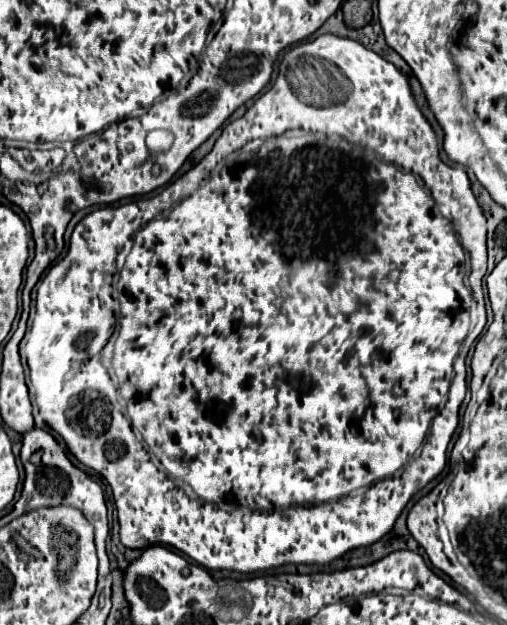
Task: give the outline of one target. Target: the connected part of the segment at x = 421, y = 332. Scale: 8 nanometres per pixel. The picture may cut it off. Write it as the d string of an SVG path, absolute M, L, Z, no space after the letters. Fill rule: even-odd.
M322 34L322 36L318 36L318 38L316 38L316 40L312 40L312 42L304 42L304 44L300 44L300 46L296 46L296 48L292 48L292 50L290 50L290 52L288 52L288 54L286 54L286 56L284 56L284 58L282 58L282 62L280 62L280 72L278 72L278 78L276 78L276 82L274 82L274 86L272 86L272 88L270 88L270 90L268 90L268 92L266 92L266 94L262 94L262 96L260 96L260 98L258 98L258 100L256 100L256 102L254 102L254 104L252 104L252 108L248 108L248 112L246 112L246 114L244 114L244 116L242 116L242 118L238 118L238 120L234 120L234 122L230 122L230 124L228 124L228 126L226 126L226 128L224 128L224 132L222 132L222 136L220 136L220 138L218 138L218 140L216 140L216 144L214 144L214 148L212 148L212 152L210 152L210 154L208 154L208 156L206 156L206 158L204 158L204 160L202 160L202 162L200 162L200 164L198 164L198 166L196 166L196 168L192 168L192 170L190 170L190 172L186 172L186 174L184 174L184 176L182 176L182 178L178 178L178 180L176 180L176 182L172 182L172 184L170 184L170 186L168 186L168 188L166 188L166 190L164 190L164 192L160 192L160 194L156 194L156 196L152 196L152 198L142 198L142 200L138 200L138 202L126 202L126 204L120 204L120 206L106 206L106 208L98 208L98 210L94 210L94 212L92 212L92 214L88 214L88 216L86 216L86 218L84 218L84 220L82 220L82 222L80 222L80 224L78 224L78 226L76 226L76 228L74 228L74 232L72 232L72 238L70 238L70 248L68 248L68 252L66 252L66 256L64 256L64 258L62 258L62 260L60 260L60 262L58 262L58 264L54 264L54 266L52 266L52 268L50 268L50 272L48 272L48 276L46 276L46 278L44 278L44 280L42 280L42 284L40 284L40 290L38 290L38 310L36 310L36 318L34 318L34 324L32 324L32 334L30 334L30 335L29 335L29 337L28 337L28 338L27 338L27 339L24 339L24 340L23 340L23 339L22 339L22 341L21 341L21 343L20 343L20 348L19 348L19 353L20 353L20 357L21 357L21 358L22 358L22 357L25 357L25 358L26 358L26 360L27 360L27 363L28 363L28 366L30 366L30 373L29 373L29 379L25 379L25 380L26 380L26 384L27 384L27 387L28 387L28 389L29 389L29 394L30 394L30 399L31 399L31 401L32 401L32 402L33 402L33 403L36 403L36 404L38 404L38 410L40 410L40 415L39 415L39 414L36 414L36 415L33 415L33 417L34 417L34 422L35 422L35 424L36 424L36 426L38 426L38 424L48 424L48 426L50 426L50 428L52 428L52 429L50 429L50 428L49 428L49 427L48 427L48 426L47 426L47 425L46 425L46 426L45 426L45 427L44 427L44 428L48 428L48 429L49 429L49 430L54 430L54 432L56 432L56 434L58 434L58 436L60 436L60 438L62 438L62 440L64 440L64 442L66 442L66 446L68 446L68 450L70 450L70 452L72 452L72 454L74 454L74 456L76 456L76 458L78 458L78 460L80 460L80 462L82 462L82 464L84 464L84 466L88 466L88 468L92 468L92 470L96 470L96 472L98 472L98 474L102 474L102 476L104 476L104 478L106 478L106 480L108 480L108 484L110 484L110 486L112 486L112 496L114 496L114 504L116 504L116 510L118 510L118 522L120 522L120 542L122 542L122 544L124 544L124 546L126 546L126 548L148 548L148 546L152 546L152 544L168 544L168 546L174 546L174 548L176 548L176 550L180 550L180 552L184 552L184 554L186 554L186 556L190 556L190 558L192 558L192 560L196 560L196 562L198 562L198 564L200 564L200 566L204 566L204 568L208 568L208 570L230 570L230 572L240 572L240 574L250 574L250 572L260 572L260 570L270 570L270 568L276 568L276 566L284 566L284 564L330 564L330 562L334 562L334 560L336 560L336 558L340 558L340 556L344 556L344 554L346 554L346 552L348 552L348 550L354 550L354 548L360 548L360 546L370 546L370 544L374 544L374 542L378 542L378 540L380 540L380 538L382 538L382 536L384 536L384 534L388 534L388 532L390 532L390 530L392 530L392 526L394 526L394 522L396 522L396 518L398 518L398 516L400 516L400 512L402 512L402 510L404 510L404 508L406 508L406 504L408 504L408 502L410 502L410 500L412 500L412 498L414 498L414 494L416 494L416 492L418 492L418 490L422 490L422 488L424 488L424 486L426 486L426 484L428 484L428 482L432 482L432 480L434 480L434 478L436 478L436 476L438 476L438 474L440 474L440 472L442 472L442 470L444 470L444 464L446 464L446 462L444 462L444 456L446 456L446 448L448 448L448 442L450 442L450 438L452 438L452 434L454 434L454 430L456 430L456 426L458 426L458 408L460 408L460 406L461 406L461 404L462 404L462 402L456 402L456 400L458 400L458 398L460 398L460 400L464 400L464 398L465 398L465 394L466 394L466 391L467 391L467 382L466 382L466 366L464 366L464 360L466 360L466 357L467 357L467 354L468 354L468 350L470 350L470 348L471 348L471 346L472 346L472 345L473 345L473 344L474 344L474 343L475 343L475 342L476 342L476 341L477 341L477 339L478 339L478 337L479 337L479 336L480 336L480 335L481 335L481 334L482 334L482 332L483 332L483 330L484 330L484 328L485 328L485 326L486 326L486 323L487 323L487 312L486 312L486 307L485 307L485 299L484 299L484 291L483 291L483 281L482 281L482 280L483 280L483 277L484 277L484 276L485 276L485 275L486 275L486 273L487 273L487 252L486 252L486 218L484 218L484 214L483 214L483 211L482 211L482 209L481 209L481 207L480 207L480 206L479 206L479 204L478 204L478 202L477 202L477 198L476 198L476 196L475 196L475 195L474 195L474 193L473 193L473 191L472 191L472 190L470 190L470 180L468 180L468 174L466 174L466 167L464 167L464 166L462 166L462 165L459 165L459 164L455 164L455 165L448 165L448 164L446 164L446 163L444 163L444 162L442 162L442 160L440 160L440 158L438 158L438 156L440 156L440 154L438 154L438 142L436 142L436 134L434 134L434 132L432 132L432 126L430 126L430 124L428 124L428 120L426 120L426 118L424 118L424 116L422 116L422 112L420 112L420 110L418 110L418 106L416 106L416 102L414 102L414 98L412 98L412 92L410 92L410 86L408 86L408 80L406 80L406 78L404 78L404 76L402 76L402 74L400 74L400 72L398 72L398 70L396 70L396 68L394 68L394 64L390 64L390 62L386 62L386 60L384 60L384 58L382 58L382 56L378 56L378 54L376 54L376 52L372 52L372 50L368 50L368 48L364 48L364 46L362 46L362 44L360 44L360 42L354 42L354 40L350 40L350 38L340 38L340 36L334 36L334 34ZM286 212L290 212L290 224L286 224L286 222L284 222L284 214L286 214ZM130 238L132 238L132 250L130 250L130 254L128 254L128 258L126 258L126 264L124 264L124 268L122 268L122 272L120 272L120 280L118 280L118 293L117 293L117 288L116 288L116 285L114 285L114 284L115 284L115 282L114 282L114 277L115 277L115 275L116 275L116 254L118 254L118 252L120 252L120 250L122 250L122 246L124 246L124 244L126 244L126 242L128 242L128 240L130 240ZM119 304L120 304L120 318L122 318L122 322L120 322L120 336L118 336L118 340L116 340L116 346L114 346L114 356L112 356L112 368L114 368L114 372L116 372L116 374L118 374L118 382L120 382L120 394L122 394L122 398L124 398L124 400L126 400L126 404L128 404L128 408L126 408L126 410L128 410L128 416L130 416L130 422L128 422L128 420L124 420L124 416L122 416L122 414L120 414L120 404L118 404L118 402L116 402L116 395L117 395L117 394L118 394L118 391L117 391L117 387L116 387L116 386L115 386L115 385L114 385L114 384L112 384L112 382L110 382L110 376L108 376L108 373L107 373L107 369L106 369L106 368L105 368L105 367L104 367L104 366L102 366L102 364L100 364L100 362L98 362L98 360L96 360L96 354L98 354L98 352L100 352L100 348L102 348L102 346L104 346L104 344L106 344L106 340L108 340L108 338L110 338L110 334L112 334L112 333L113 333L113 331L114 331L114 327L115 327L115 320L116 320L116 315L117 315L117 314L118 314L118 311L119 311ZM88 392L92 392L92 394L94 394L94 400L76 400L76 398L84 398L84 396L86 396L86 394L88 394ZM432 424L434 424L434 434L428 434L428 430L430 430L430 426L432 426ZM130 426L134 426L134 428L136 428L136 430L138 430L138 432L140 432L140 434L142 434L142 438L144 438L144 442L146 442L146 446L148 446L148 450L150 450L150 452L152 452L152 454L154 454L154 456L156 456L156 458L158 458L158 460L160 460L160 464L162 464L162 468L164 468L164 470L166 470L166 472L164 472L164 470L158 470L158 468L152 468L152 458L150 458L150 456L146 456L146 452L144 452L144 448L142 448L142 450L140 450L140 442L138 442L138 438L136 438L136 436L134 436L134 434L132 434L132 428L130 428ZM172 478L180 478L180 480L184 480L184 482L188 482L188 486L190 486L190 488L192 488L192 490L194 490L194 494L196 494L196 496L198 496L198 498L200 498L200 500L190 500L190 498L186 498L186 494L184 494L184 490L180 490L180 488L178 488L178 486L176 486L176 484L174 484L174 480L172 480ZM356 488L364 488L364 490L366 490L366 492L364 492L364 494L356 494L356 496L350 496L350 492L354 492L354 490L356 490Z

